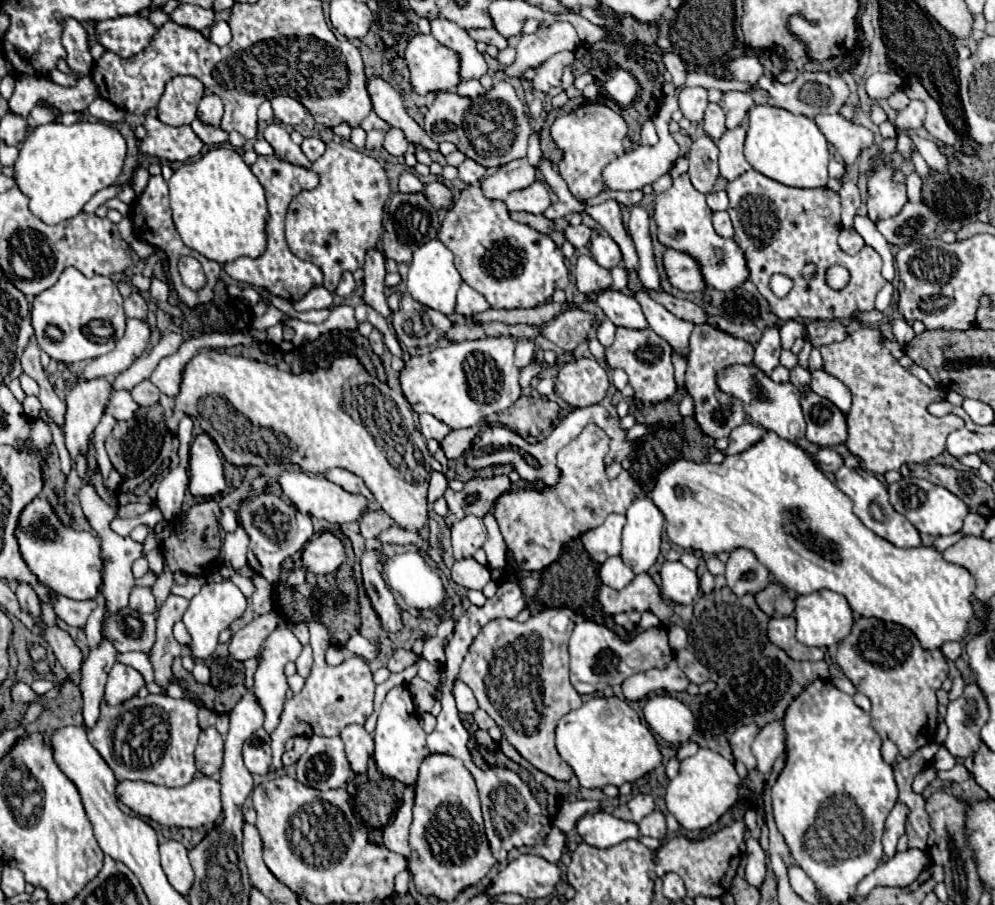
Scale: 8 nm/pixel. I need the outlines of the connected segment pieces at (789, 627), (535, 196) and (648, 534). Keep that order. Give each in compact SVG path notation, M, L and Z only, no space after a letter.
M783 616L783 618L771 618L767 636L771 642L779 648L783 648L791 658L797 660L823 660L823 650L819 648L809 648L801 644L795 638L795 618L793 616Z
M535 180L529 188L525 190L517 190L517 192L511 192L509 198L505 200L509 212L531 212L531 214L543 214L549 204L551 204L551 198L549 198L549 190L545 186L545 182L539 182Z
M637 498L627 508L621 558L635 574L647 572L659 558L663 528L665 516L649 498Z

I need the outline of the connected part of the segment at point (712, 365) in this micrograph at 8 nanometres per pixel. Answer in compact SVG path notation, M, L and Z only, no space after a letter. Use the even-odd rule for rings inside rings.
M699 324L695 326L689 342L689 356L687 356L687 376L685 376L685 388L689 396L695 402L695 420L701 426L703 434L711 436L713 440L727 438L729 432L737 426L741 426L747 418L747 412L741 404L741 400L721 392L717 388L717 376L719 370L725 370L733 364L751 364L753 362L753 346L741 338L729 336L727 332L721 332L719 328L713 328L711 324Z

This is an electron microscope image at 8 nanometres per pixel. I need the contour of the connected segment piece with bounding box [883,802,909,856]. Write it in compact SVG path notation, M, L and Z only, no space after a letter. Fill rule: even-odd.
M897 802L895 808L891 810L891 814L887 816L885 834L883 834L883 848L885 848L885 854L887 854L887 856L893 856L893 854L895 854L897 840L899 840L899 836L905 832L907 816L909 816L909 808L907 808L903 802Z

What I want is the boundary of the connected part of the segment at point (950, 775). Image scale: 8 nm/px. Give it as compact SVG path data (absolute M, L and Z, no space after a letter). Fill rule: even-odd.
M955 764L955 768L951 768L947 772L939 772L939 778L949 780L949 782L965 782L969 776L971 776L971 772L963 764Z

